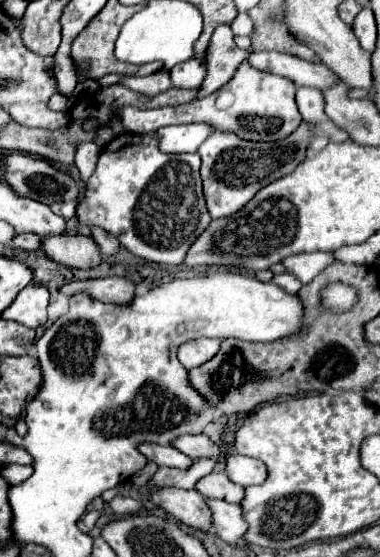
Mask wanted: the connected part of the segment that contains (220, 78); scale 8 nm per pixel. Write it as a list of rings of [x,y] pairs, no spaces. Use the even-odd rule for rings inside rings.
[[[220,24],[212,35],[212,46],[206,56],[206,78],[197,88],[197,98],[202,98],[222,88],[230,76],[236,72],[240,62],[248,56],[246,50],[240,50],[234,40],[230,40],[229,26]]]

